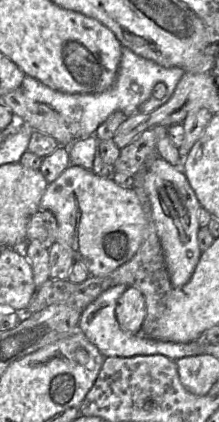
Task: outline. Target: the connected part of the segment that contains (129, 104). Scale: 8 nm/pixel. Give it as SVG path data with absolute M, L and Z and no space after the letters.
M122 46L119 70L114 85L108 90L97 94L68 94L50 88L32 76L25 75L21 87L30 99L48 104L54 108L65 120L67 128L75 140L84 139L95 134L95 131L112 113L123 112L131 116L138 112L141 104L152 97L152 89L158 82L167 86L167 91L162 99L162 105L172 96L177 84L185 71L180 67L163 67L145 59L129 48Z

